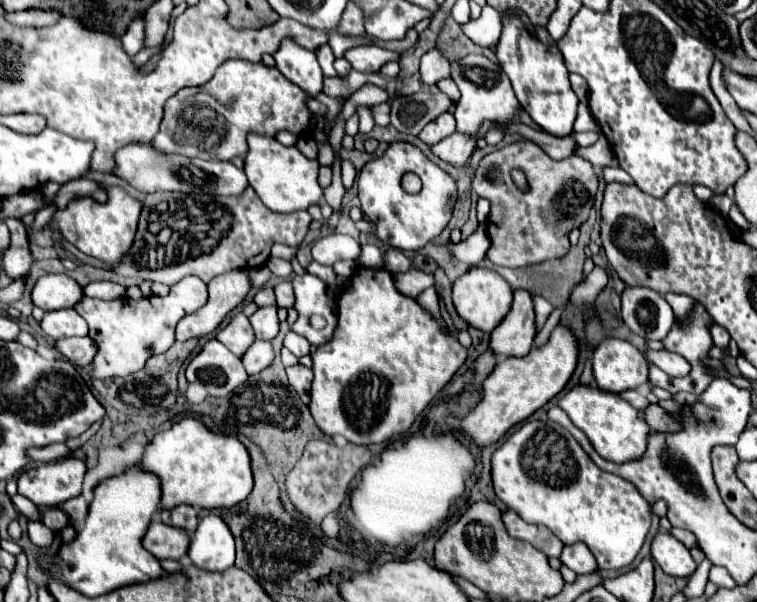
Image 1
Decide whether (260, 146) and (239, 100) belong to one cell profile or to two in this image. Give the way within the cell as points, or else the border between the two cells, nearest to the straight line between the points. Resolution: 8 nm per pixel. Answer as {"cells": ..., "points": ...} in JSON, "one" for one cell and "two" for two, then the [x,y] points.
{"cells":"two","points":[[244,159],[245,154],[247,154],[248,150],[247,136],[249,134],[252,134],[254,132],[258,135],[265,135],[266,137],[275,137]]}

